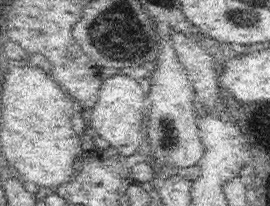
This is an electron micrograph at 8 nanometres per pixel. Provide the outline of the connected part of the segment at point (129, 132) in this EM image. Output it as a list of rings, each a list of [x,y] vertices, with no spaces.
[[[123,71],[103,79],[99,89],[99,98],[92,109],[86,112],[89,126],[95,128],[98,134],[114,146],[119,152],[133,154],[146,141],[143,131],[143,117],[147,115],[147,94],[139,85],[139,78],[130,71]]]

